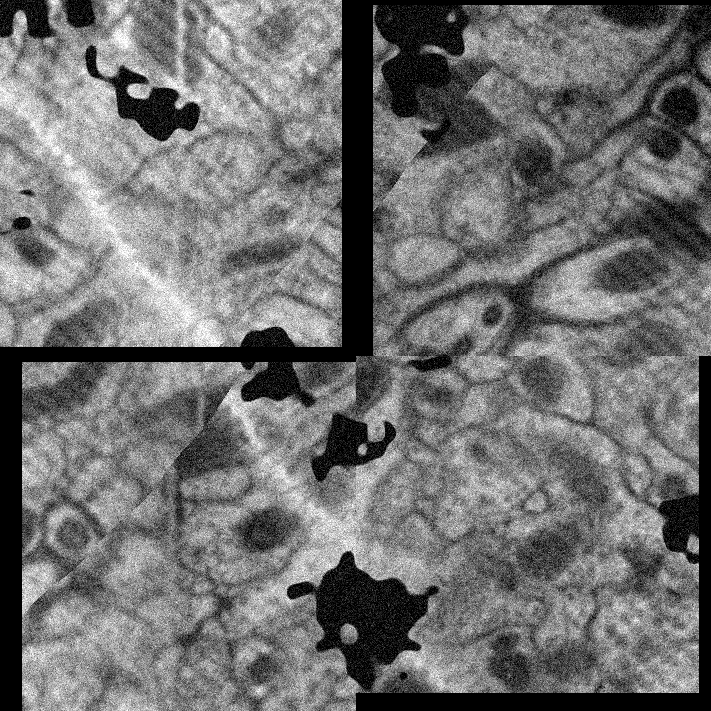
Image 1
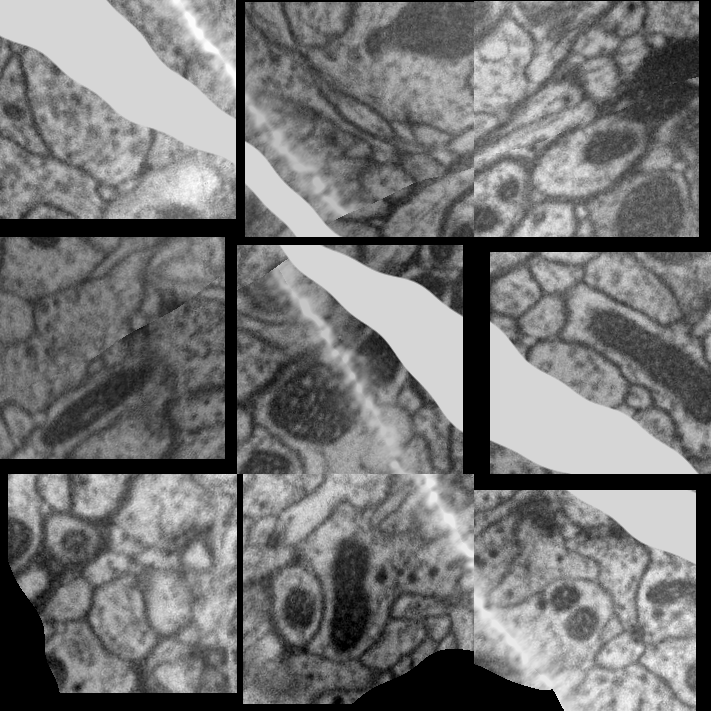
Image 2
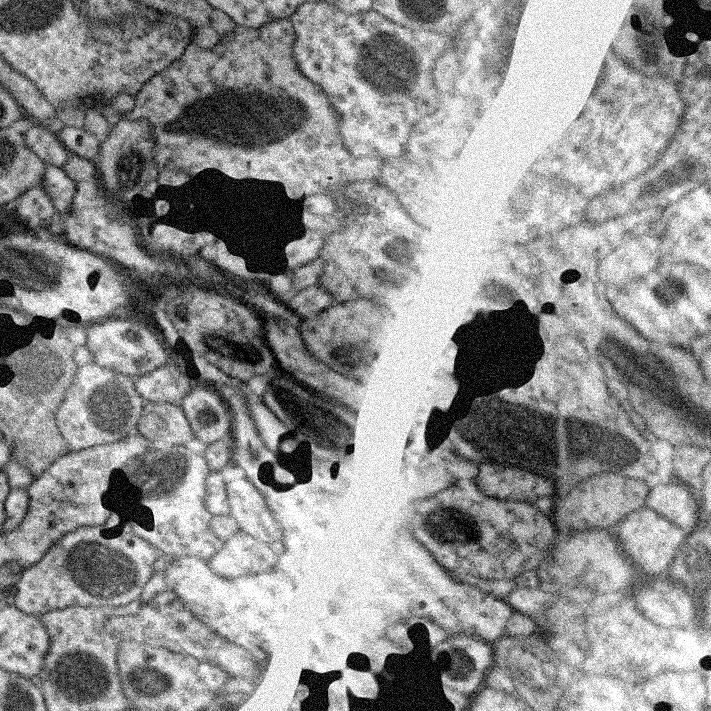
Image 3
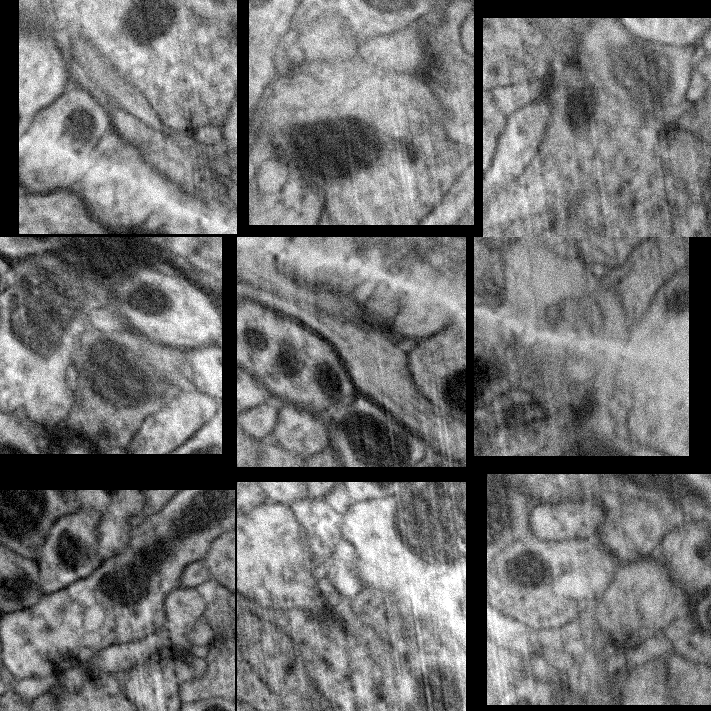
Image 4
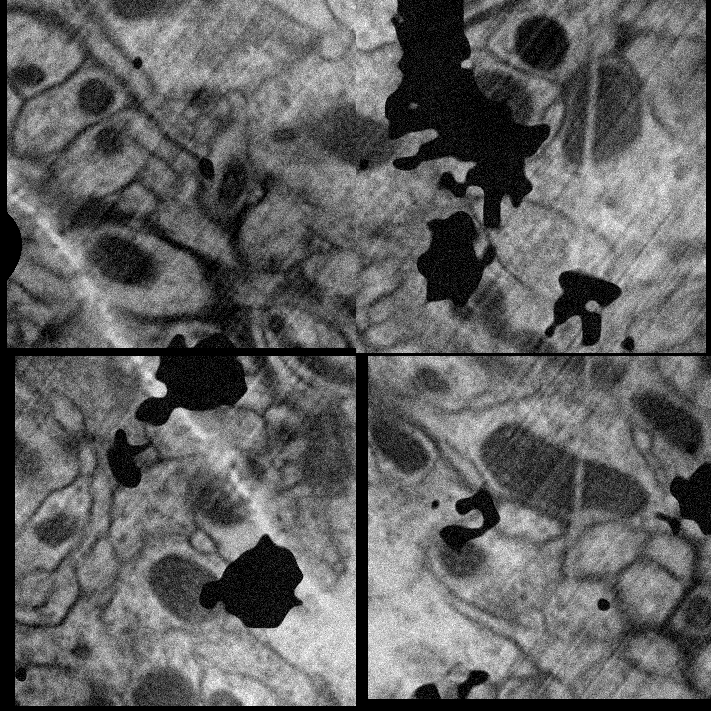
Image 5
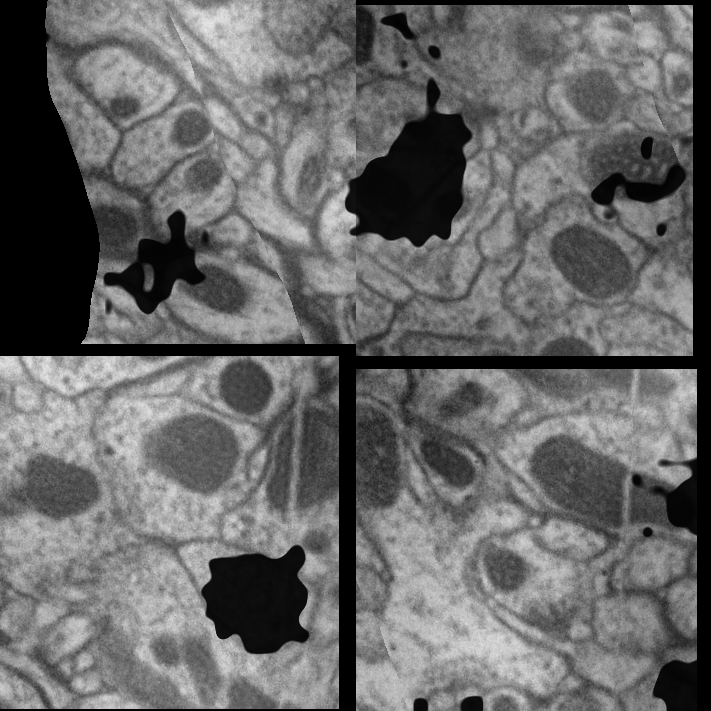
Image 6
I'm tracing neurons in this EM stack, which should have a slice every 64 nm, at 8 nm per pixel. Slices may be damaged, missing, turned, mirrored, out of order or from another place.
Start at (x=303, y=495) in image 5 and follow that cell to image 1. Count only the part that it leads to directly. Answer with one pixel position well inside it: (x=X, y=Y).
(x=402, y=493)

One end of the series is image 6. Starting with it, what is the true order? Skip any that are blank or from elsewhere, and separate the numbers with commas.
6, 5, 3, 1, 2, 4

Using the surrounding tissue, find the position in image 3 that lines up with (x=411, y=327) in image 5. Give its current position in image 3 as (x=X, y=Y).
(x=331, y=295)

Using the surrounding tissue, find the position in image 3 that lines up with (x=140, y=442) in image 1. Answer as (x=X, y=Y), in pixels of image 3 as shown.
(x=628, y=472)

